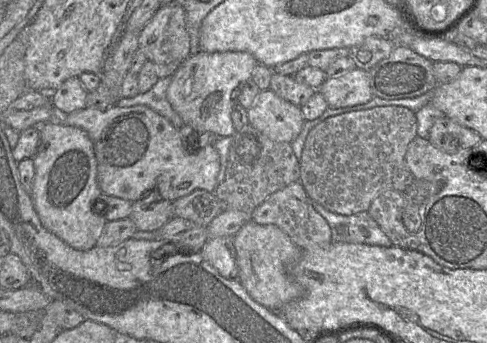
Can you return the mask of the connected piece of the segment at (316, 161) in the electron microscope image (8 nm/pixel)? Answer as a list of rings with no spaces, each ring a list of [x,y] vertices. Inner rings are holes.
[[[376,106],[328,117],[307,135],[299,160],[299,181],[312,202],[319,203],[331,212],[352,215],[368,211],[377,195],[391,189],[404,192],[416,179],[405,163],[407,149],[416,136],[416,115],[404,106]]]

